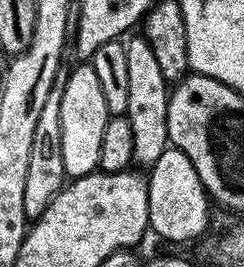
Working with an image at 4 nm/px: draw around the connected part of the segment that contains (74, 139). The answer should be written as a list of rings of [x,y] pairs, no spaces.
[[[80,63],[76,70],[68,73],[66,87],[62,91],[62,163],[69,178],[97,172],[98,150],[102,147],[102,134],[108,119],[98,74],[92,64]]]

